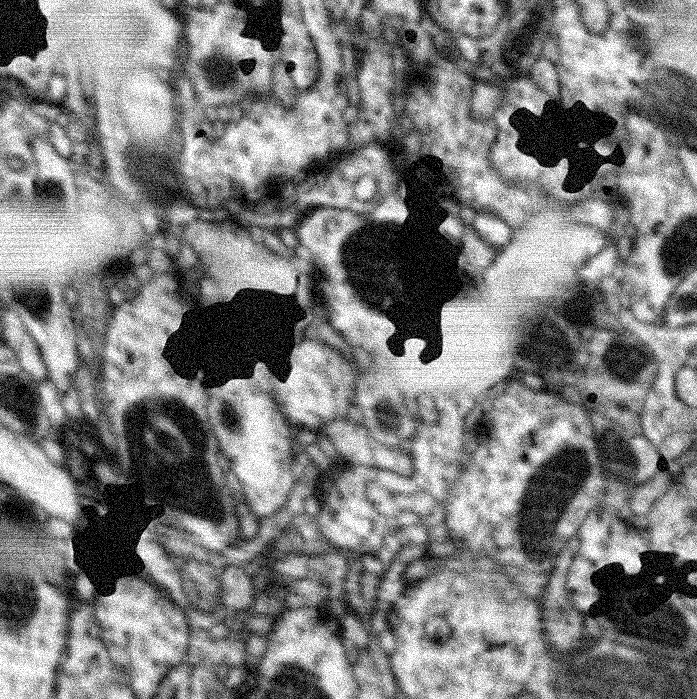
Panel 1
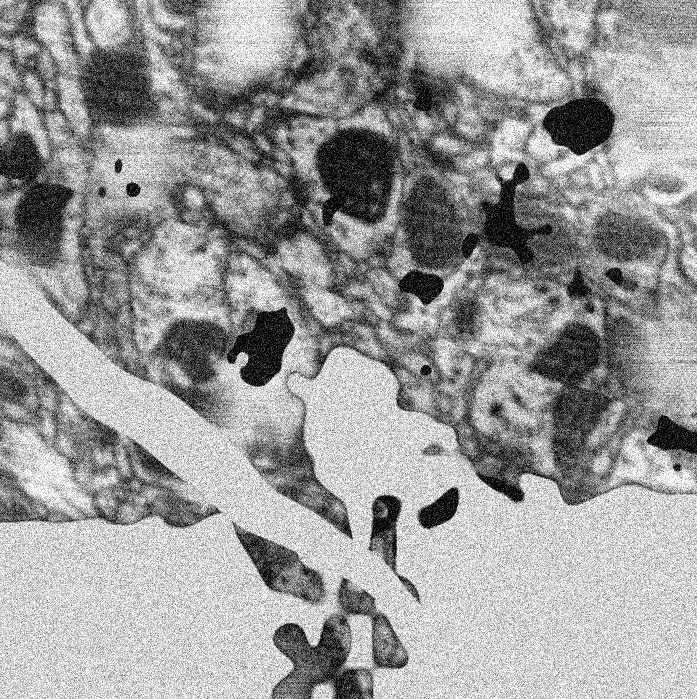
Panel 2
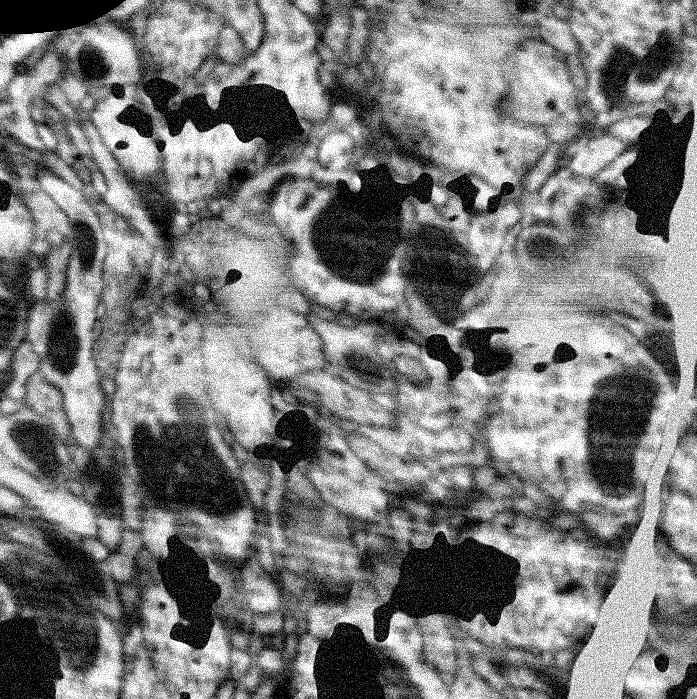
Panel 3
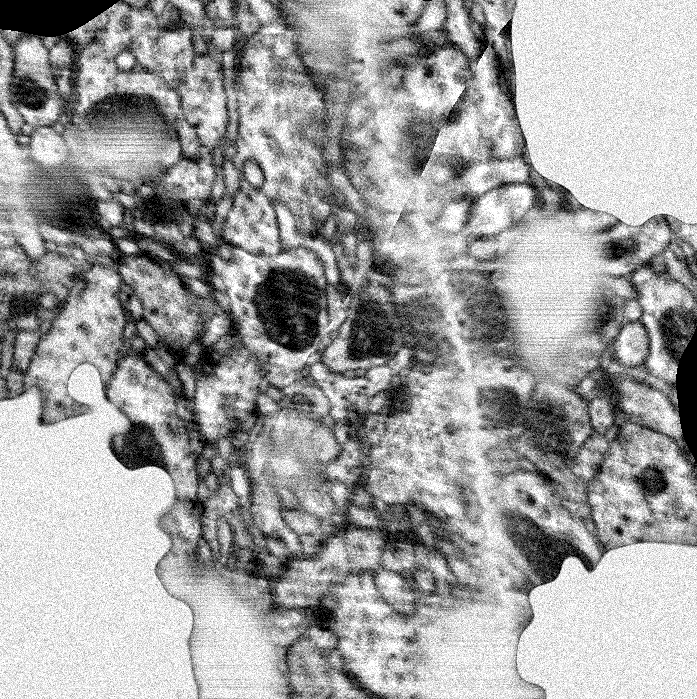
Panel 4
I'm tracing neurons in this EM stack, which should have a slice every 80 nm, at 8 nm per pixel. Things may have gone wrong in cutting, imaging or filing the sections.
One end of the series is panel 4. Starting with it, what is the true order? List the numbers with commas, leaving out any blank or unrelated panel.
4, 2, 1, 3

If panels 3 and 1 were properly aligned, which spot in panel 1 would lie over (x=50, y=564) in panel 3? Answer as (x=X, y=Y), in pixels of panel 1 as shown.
(x=4, y=531)

